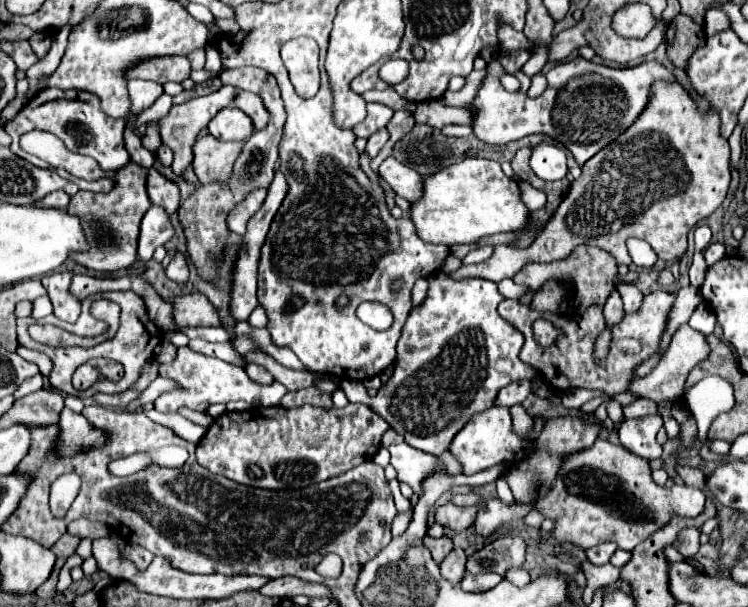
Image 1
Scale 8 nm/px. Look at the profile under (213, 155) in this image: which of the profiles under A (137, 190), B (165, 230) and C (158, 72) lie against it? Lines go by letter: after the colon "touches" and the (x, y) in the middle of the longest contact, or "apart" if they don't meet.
A: apart
B: apart
C: apart

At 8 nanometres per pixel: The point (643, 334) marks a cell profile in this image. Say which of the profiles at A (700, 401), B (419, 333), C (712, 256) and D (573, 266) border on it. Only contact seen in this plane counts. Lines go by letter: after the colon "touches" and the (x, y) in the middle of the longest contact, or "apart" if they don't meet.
A: apart
B: touches (522, 344)
C: apart
D: touches (588, 306)

